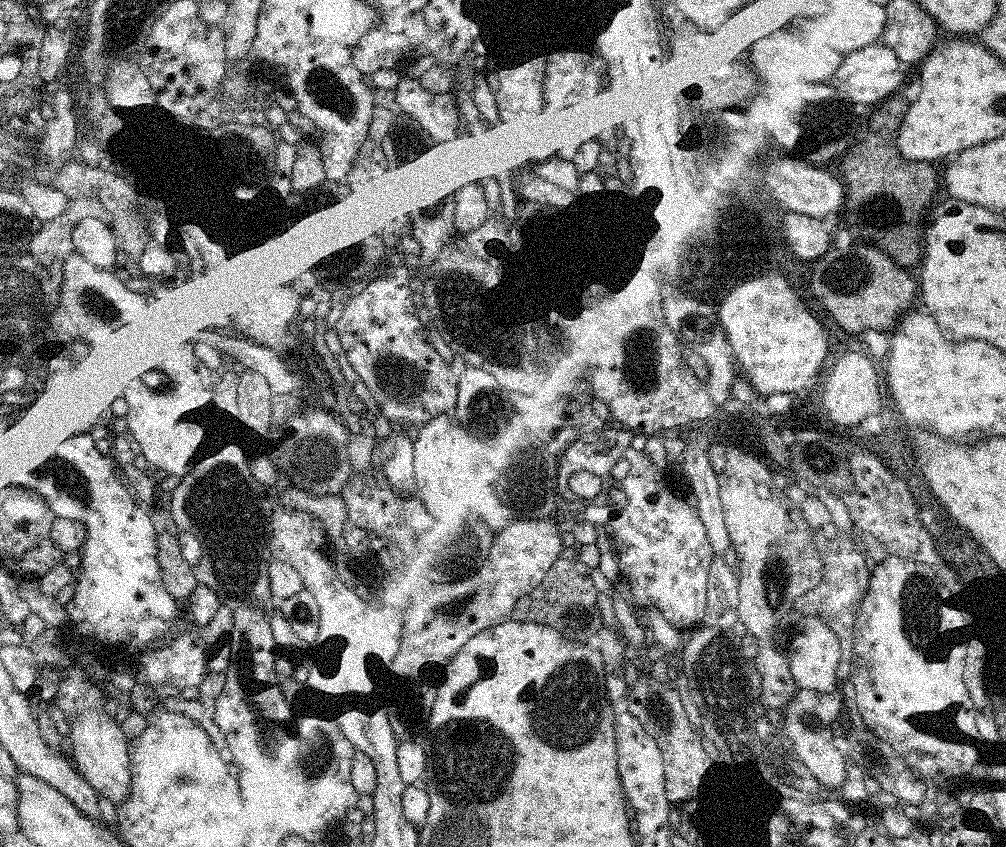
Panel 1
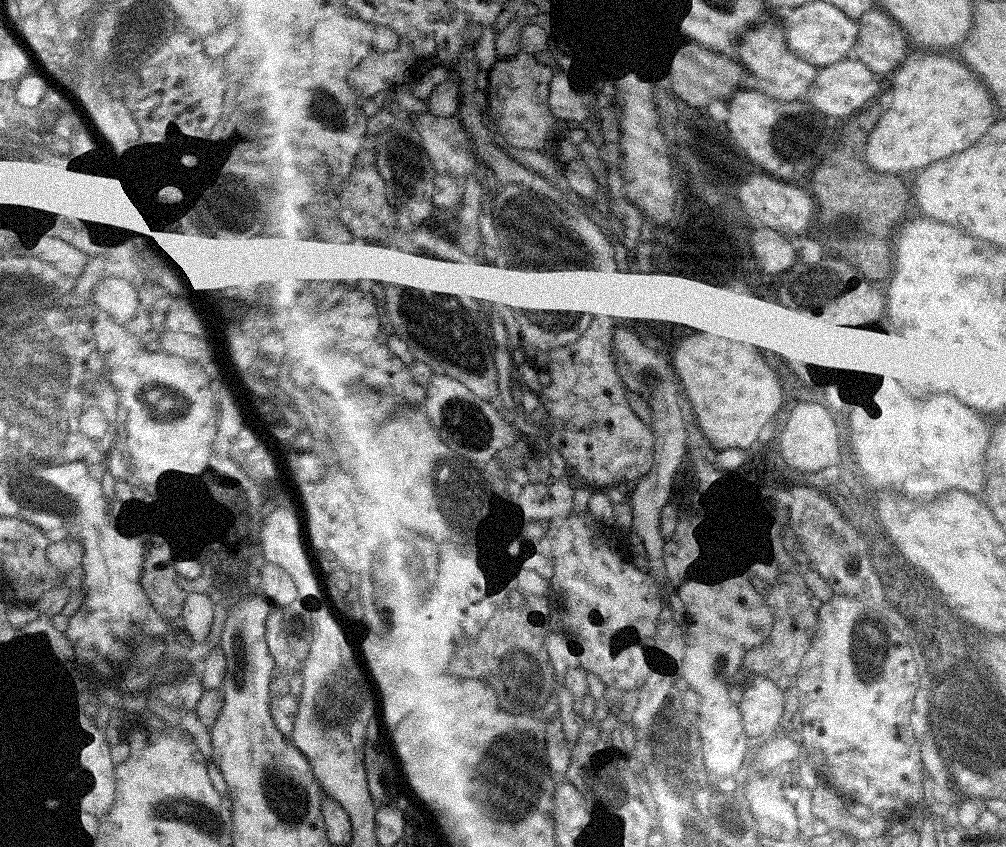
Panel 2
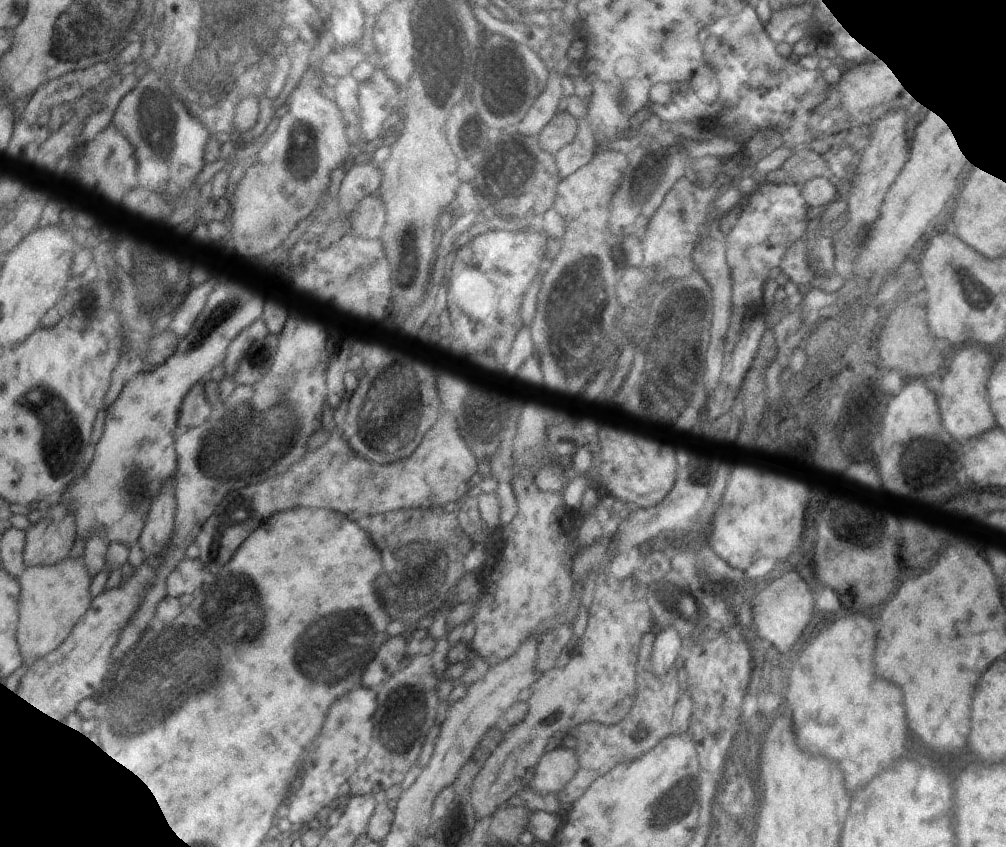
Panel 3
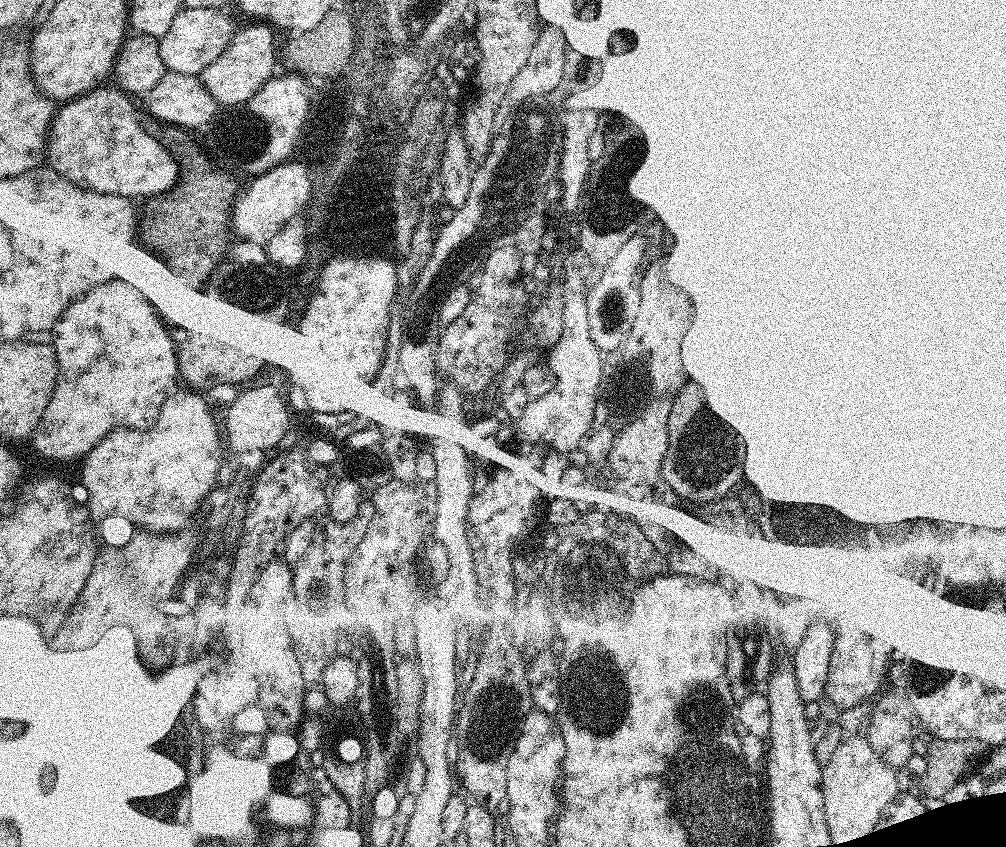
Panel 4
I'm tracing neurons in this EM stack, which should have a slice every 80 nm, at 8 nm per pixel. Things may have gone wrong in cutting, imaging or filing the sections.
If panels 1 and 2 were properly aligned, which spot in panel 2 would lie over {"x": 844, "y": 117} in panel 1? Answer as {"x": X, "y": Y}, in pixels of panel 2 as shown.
{"x": 811, "y": 129}

